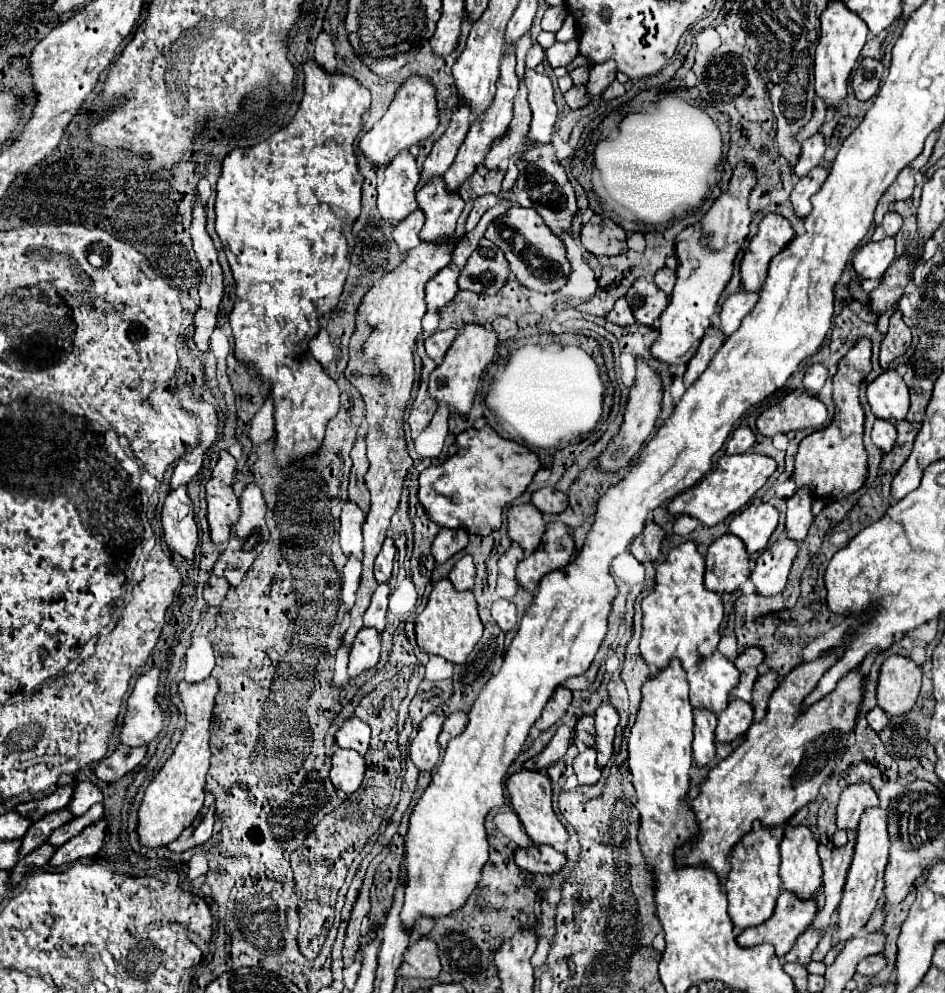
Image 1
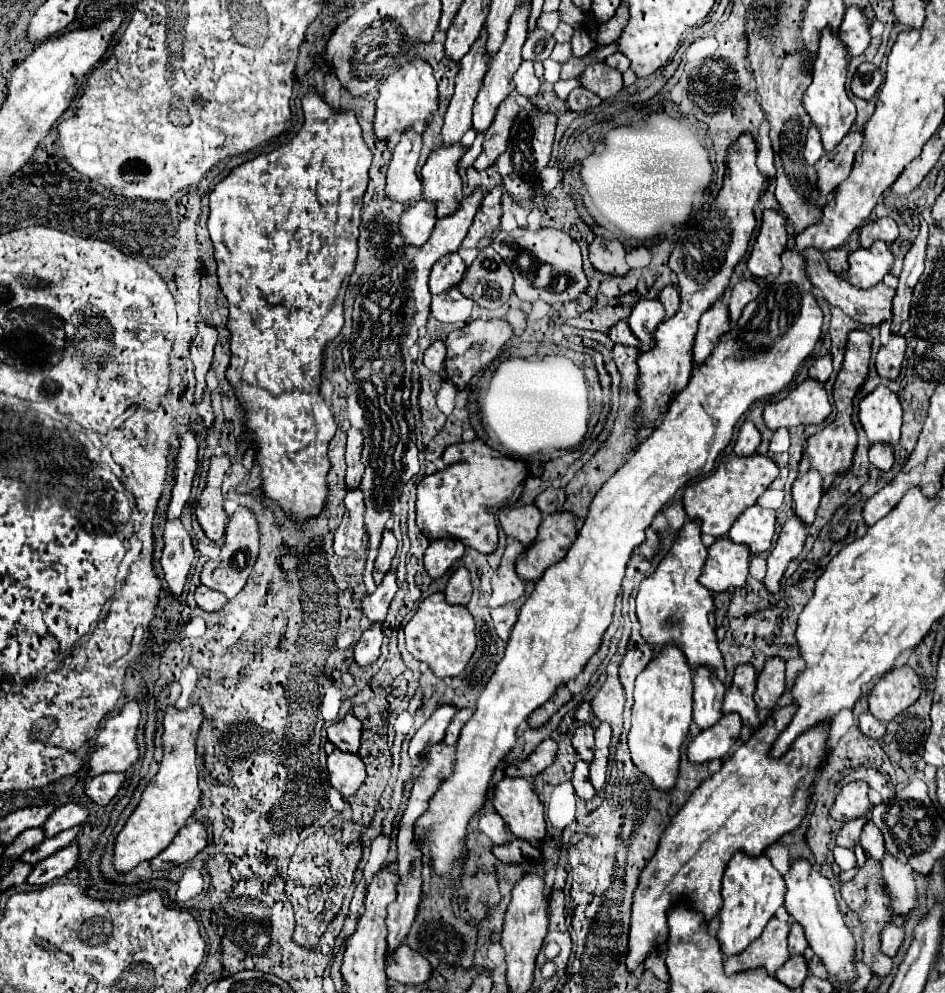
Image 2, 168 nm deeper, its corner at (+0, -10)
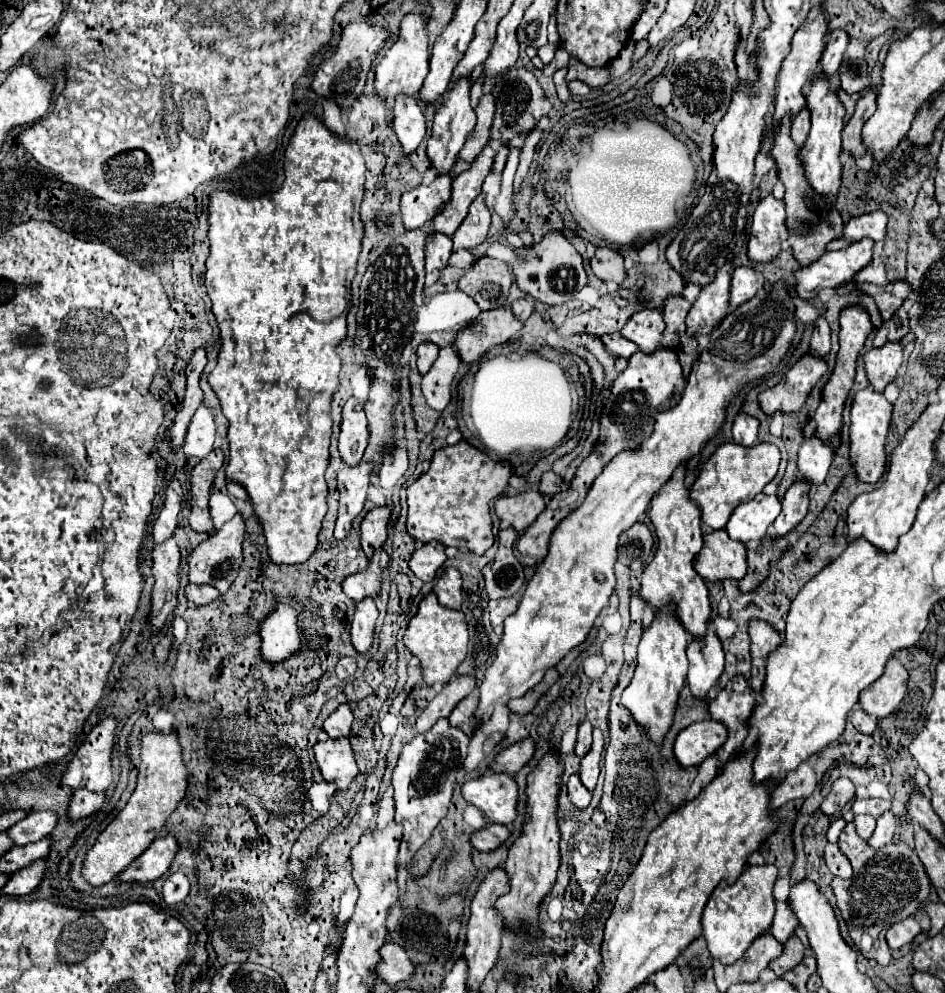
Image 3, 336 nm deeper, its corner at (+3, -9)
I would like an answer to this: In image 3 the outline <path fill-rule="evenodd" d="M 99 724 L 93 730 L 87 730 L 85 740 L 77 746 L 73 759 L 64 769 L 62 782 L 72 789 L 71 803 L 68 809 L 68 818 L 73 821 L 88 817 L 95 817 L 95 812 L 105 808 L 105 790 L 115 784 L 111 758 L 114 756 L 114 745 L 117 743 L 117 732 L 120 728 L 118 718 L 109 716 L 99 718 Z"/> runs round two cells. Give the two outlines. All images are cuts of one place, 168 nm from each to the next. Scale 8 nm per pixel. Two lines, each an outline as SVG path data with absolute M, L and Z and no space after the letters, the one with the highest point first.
M113 716L99 718L97 721L99 721L99 724L93 730L87 730L88 735L77 746L73 759L64 769L62 782L69 786L69 789L72 789L72 791L85 789L90 792L104 793L105 790L115 784L111 758L115 754L113 746L117 743L117 732L120 728L120 721Z
M85 789L72 791L71 803L68 809L68 818L73 821L88 817L95 817L95 812L105 808L105 794L103 792L90 792Z

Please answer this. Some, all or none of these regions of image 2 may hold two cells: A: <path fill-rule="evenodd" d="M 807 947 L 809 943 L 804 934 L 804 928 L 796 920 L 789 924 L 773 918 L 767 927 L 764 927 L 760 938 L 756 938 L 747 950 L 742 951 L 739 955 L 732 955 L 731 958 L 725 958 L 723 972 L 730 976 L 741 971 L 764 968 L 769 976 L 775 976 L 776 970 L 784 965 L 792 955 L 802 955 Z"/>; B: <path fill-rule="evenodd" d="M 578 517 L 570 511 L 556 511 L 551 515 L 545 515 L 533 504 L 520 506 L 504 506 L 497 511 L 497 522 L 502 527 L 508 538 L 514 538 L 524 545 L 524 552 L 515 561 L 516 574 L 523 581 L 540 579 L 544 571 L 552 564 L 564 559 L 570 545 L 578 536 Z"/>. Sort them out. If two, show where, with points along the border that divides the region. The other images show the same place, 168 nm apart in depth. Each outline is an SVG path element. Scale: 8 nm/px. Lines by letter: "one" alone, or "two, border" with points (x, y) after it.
A: two, border (789, 924), (786, 939), (790, 956)
B: two, border (546, 515), (537, 528), (537, 534), (525, 548)

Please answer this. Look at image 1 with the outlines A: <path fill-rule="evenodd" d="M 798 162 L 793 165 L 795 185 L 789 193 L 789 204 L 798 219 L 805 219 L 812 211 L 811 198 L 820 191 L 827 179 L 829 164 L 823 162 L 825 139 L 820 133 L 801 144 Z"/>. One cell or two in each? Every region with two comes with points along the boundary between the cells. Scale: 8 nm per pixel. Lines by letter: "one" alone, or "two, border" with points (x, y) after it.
A: two, border (822, 162), (805, 176), (796, 179)

